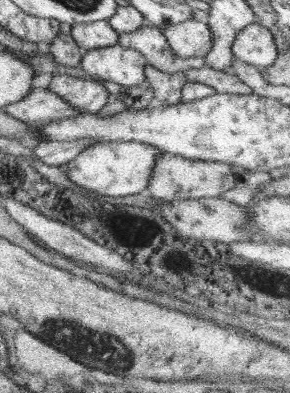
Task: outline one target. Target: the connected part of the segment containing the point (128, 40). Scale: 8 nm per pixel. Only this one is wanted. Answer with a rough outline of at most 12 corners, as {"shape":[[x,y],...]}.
{"shape":[[147,24],[119,35],[166,73],[207,66],[204,57],[179,57],[164,32]]}

